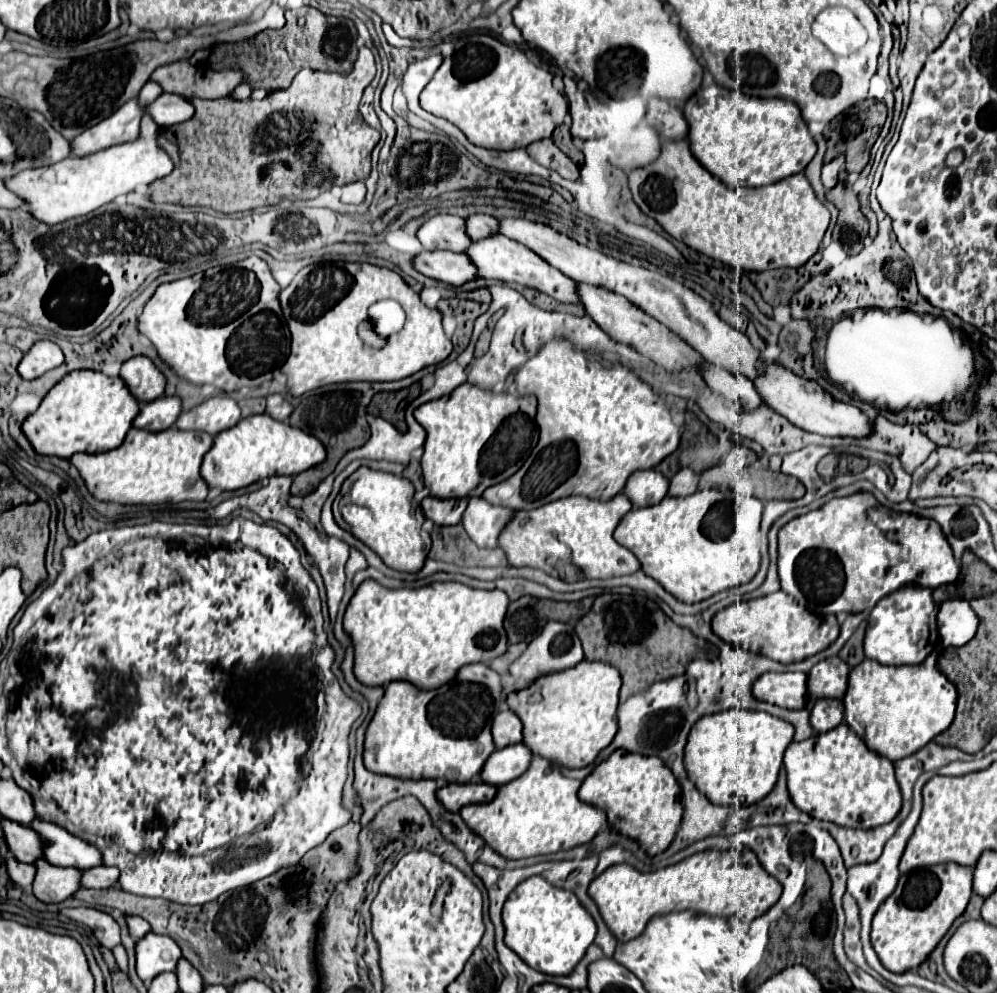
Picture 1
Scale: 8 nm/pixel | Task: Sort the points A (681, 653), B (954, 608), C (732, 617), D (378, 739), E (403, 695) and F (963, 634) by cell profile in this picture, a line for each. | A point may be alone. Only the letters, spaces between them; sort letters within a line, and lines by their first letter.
A
B F
C
D E

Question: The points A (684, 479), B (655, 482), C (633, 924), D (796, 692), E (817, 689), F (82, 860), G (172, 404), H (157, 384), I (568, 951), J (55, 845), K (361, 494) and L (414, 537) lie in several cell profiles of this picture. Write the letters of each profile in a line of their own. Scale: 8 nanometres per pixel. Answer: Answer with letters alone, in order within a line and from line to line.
A
B
C
D
E
F J
G
H
I
K L

